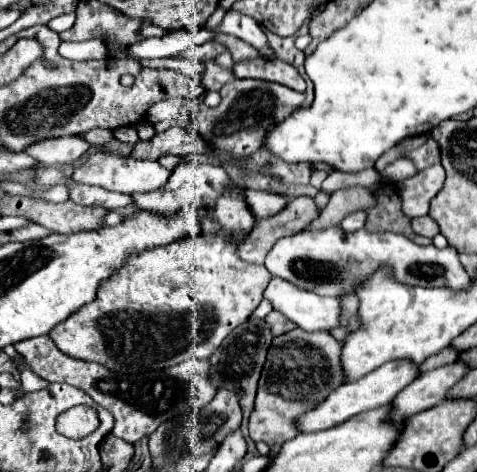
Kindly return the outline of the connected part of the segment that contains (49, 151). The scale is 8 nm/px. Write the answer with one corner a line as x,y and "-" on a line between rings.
81,136
45,138
29,144
25,152
45,166
61,166
79,160
89,150
89,144

